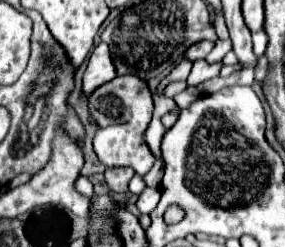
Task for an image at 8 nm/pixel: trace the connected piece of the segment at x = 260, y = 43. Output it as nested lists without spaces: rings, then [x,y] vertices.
[[[262,30],[262,32],[252,34],[252,42],[254,42],[254,54],[256,54],[256,56],[262,56],[264,50],[266,50],[266,44],[268,44],[268,36],[266,36],[266,32]]]

